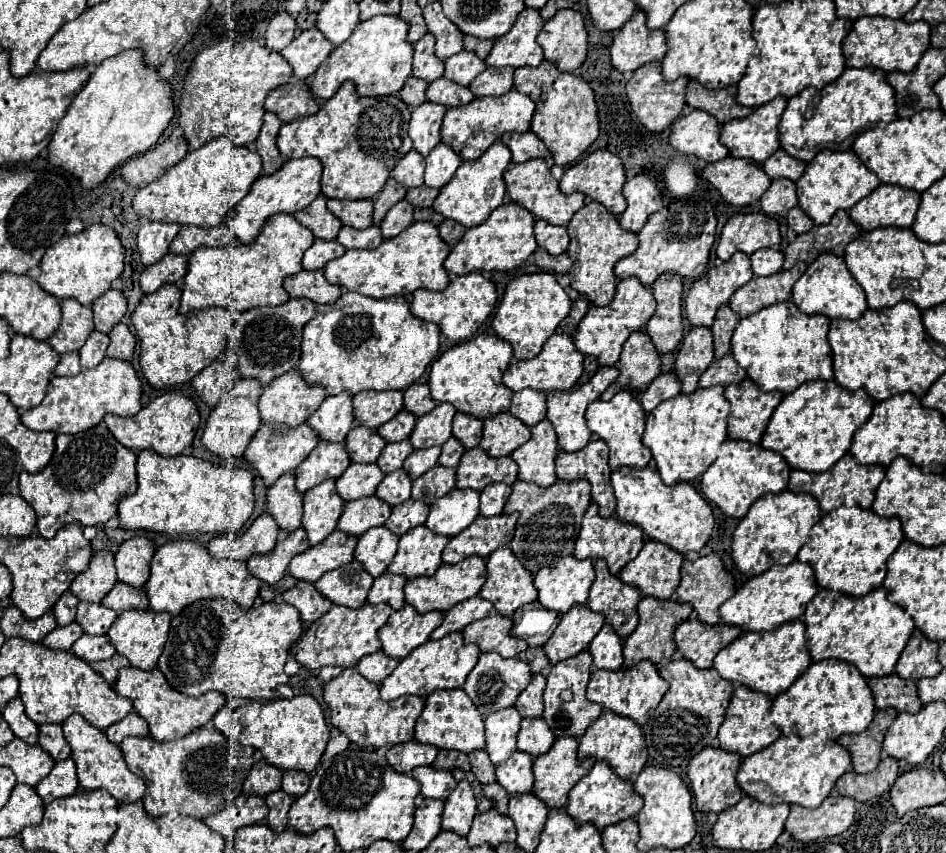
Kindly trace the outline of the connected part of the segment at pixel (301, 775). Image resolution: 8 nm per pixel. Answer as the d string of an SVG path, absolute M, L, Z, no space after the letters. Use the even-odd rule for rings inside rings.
M284 770L284 778L282 778L282 790L292 794L292 796L300 796L308 790L308 782L310 782L310 774L302 772L302 770Z

